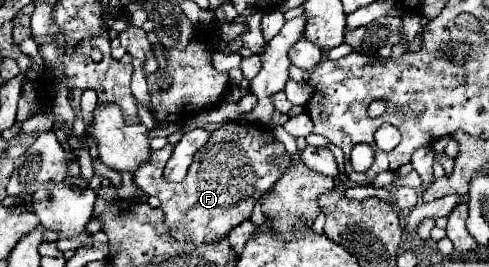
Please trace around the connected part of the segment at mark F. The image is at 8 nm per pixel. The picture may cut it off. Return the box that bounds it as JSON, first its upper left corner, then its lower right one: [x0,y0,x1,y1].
[133,121,289,245]

